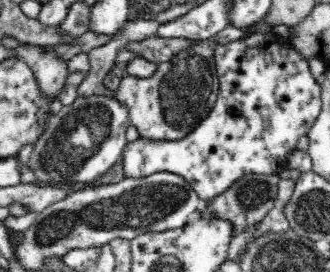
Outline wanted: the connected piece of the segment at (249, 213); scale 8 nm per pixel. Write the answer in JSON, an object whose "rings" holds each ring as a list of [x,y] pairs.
{"rings":[[[247,174],[239,178],[222,194],[214,196],[212,200],[203,202],[198,210],[200,219],[204,220],[222,220],[233,225],[232,237],[238,238],[242,234],[246,234],[250,228],[254,228],[259,224],[268,212],[272,211],[276,195],[278,192],[277,174],[266,176],[264,174]]]}

